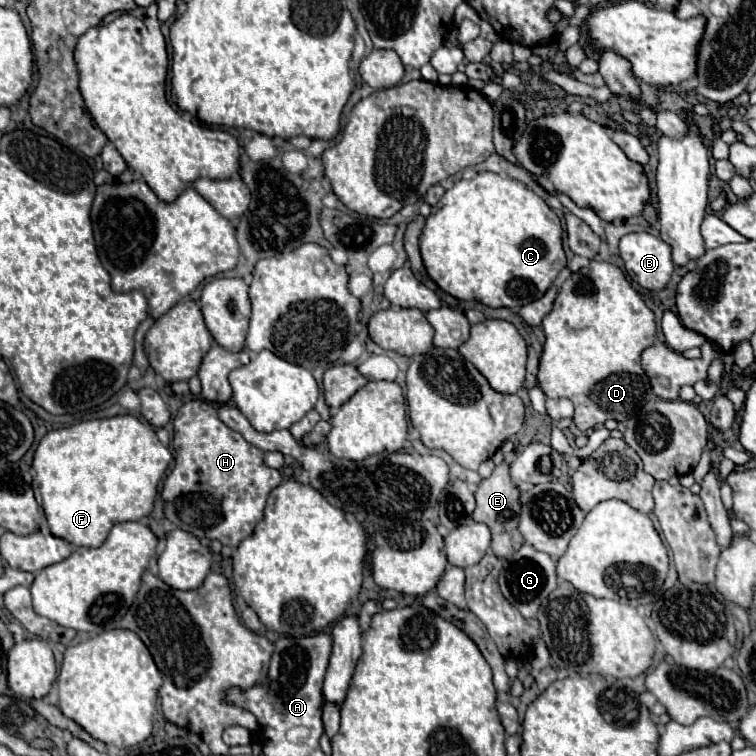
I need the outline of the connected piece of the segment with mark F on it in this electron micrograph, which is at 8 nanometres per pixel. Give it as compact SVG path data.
M130 414L88 420L68 428L50 430L40 440L30 467L33 477L31 486L32 489L38 488L37 496L46 512L50 532L54 536L64 538L74 546L98 548L106 540L114 524L128 520L142 520L150 516L158 492L158 482L166 472L170 460L172 460L170 450L162 446L162 442L158 440L156 432L148 422L142 422Z

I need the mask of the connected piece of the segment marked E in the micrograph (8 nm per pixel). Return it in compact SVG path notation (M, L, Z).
M498 464L494 472L482 480L476 488L476 510L472 518L476 522L484 522L492 532L492 552L498 558L510 558L524 542L522 534L518 532L518 514L520 514L520 502L518 502L518 488L512 484L508 474L508 464Z

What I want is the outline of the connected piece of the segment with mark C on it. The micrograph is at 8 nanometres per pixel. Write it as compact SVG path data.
M478 172L470 180L456 182L438 200L424 222L420 236L420 254L428 276L450 296L474 300L492 308L522 308L552 286L558 272L566 266L562 250L562 226L546 202L528 190L522 182L502 178L494 172Z

